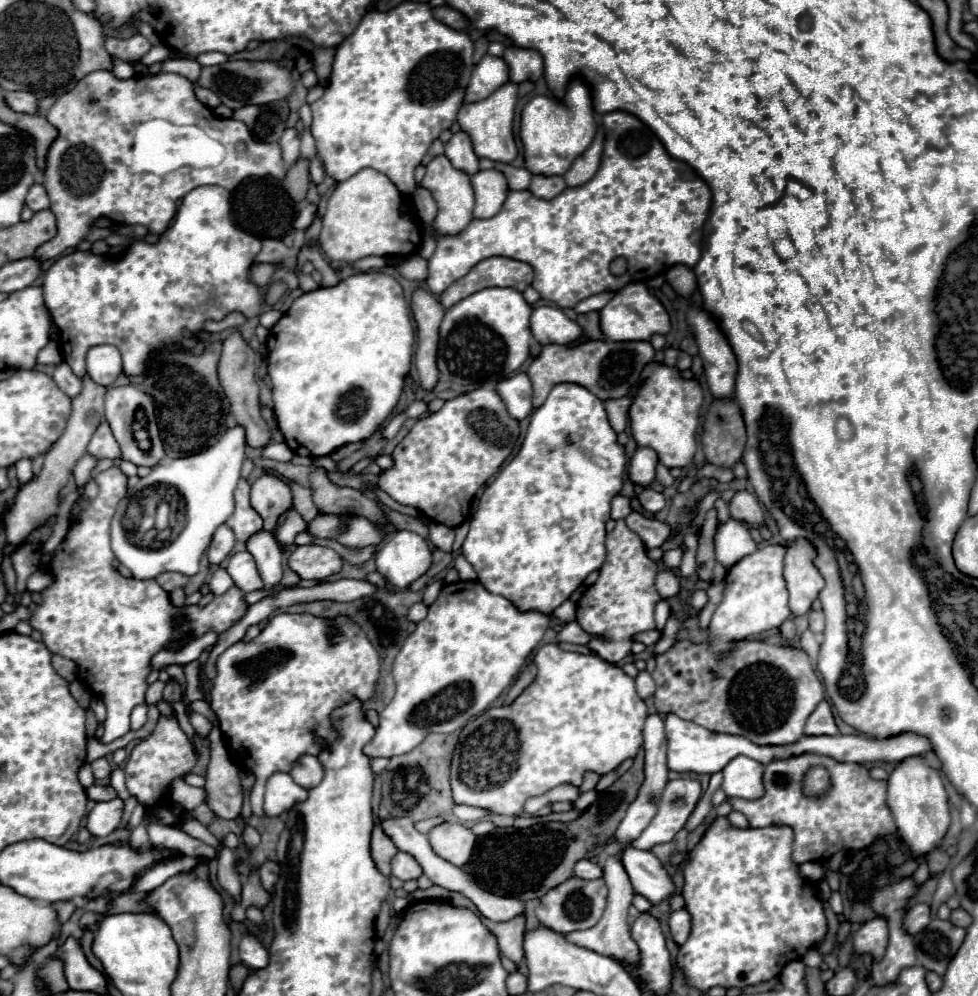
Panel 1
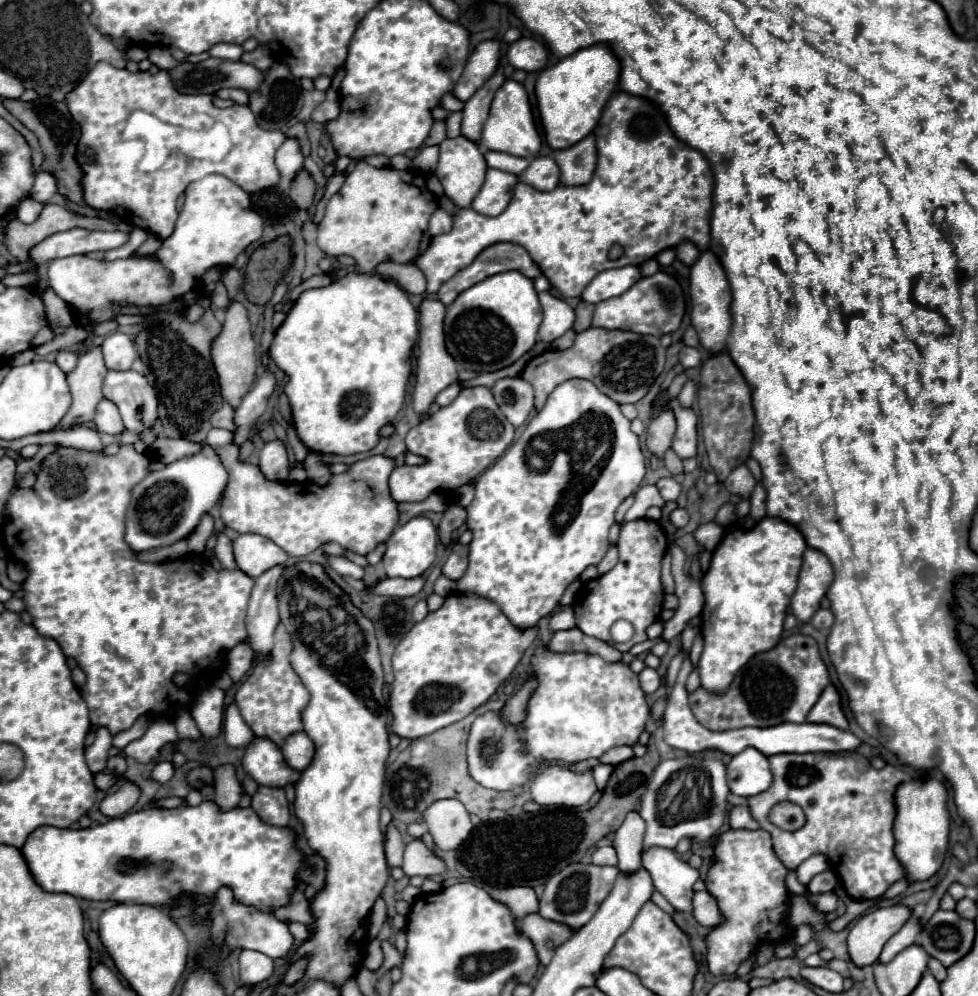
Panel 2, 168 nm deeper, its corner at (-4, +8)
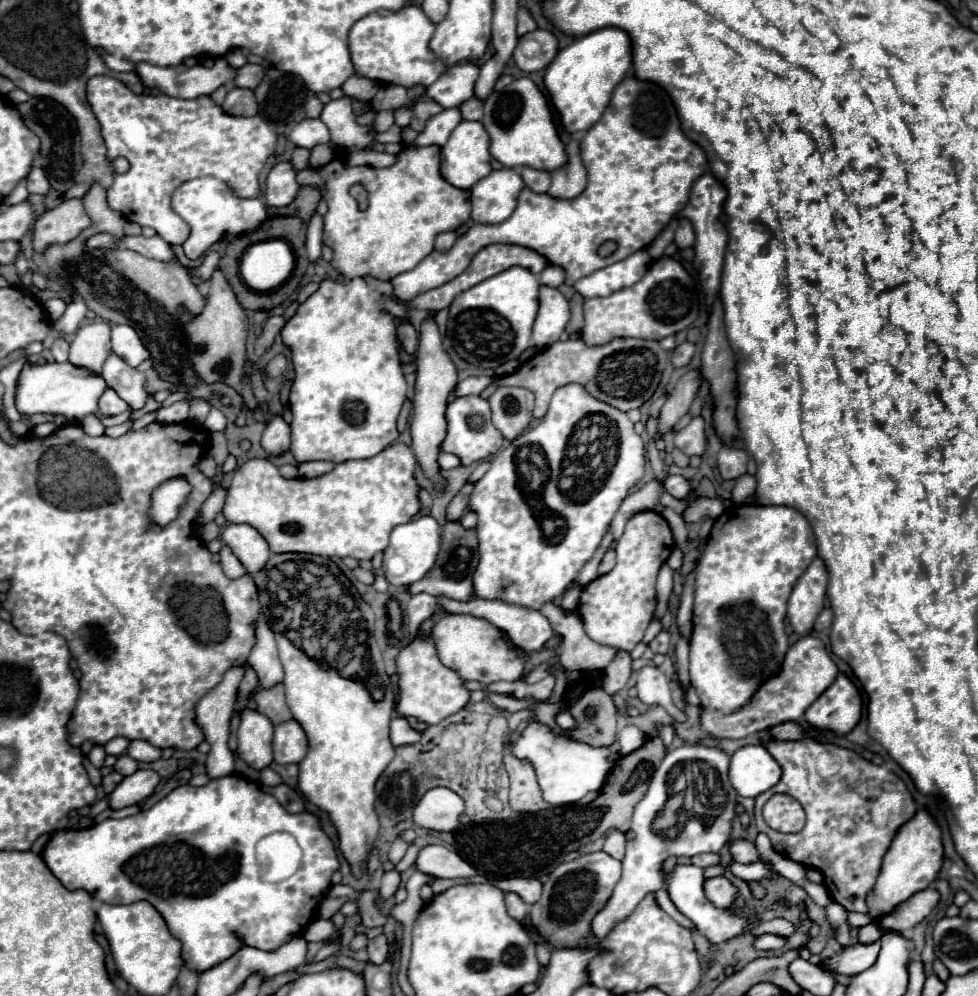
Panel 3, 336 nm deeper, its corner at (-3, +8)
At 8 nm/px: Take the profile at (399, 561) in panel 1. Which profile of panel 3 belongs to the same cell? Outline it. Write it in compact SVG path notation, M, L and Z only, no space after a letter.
M431 515L395 527L391 533L391 543L385 549L383 557L383 573L387 581L395 587L409 587L411 583L423 579L425 573L435 565L439 549L441 549L441 527Z

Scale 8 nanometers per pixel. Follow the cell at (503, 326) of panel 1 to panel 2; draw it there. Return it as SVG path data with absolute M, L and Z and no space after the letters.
M516 271L498 273L460 293L446 309L446 349L458 369L474 373L498 371L518 361L534 347L540 321L542 313L532 279Z

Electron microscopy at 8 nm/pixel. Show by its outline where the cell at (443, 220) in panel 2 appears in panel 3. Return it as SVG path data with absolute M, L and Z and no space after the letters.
M451 231L451 233L441 233L441 235L437 237L437 241L435 241L435 249L441 251L441 253L443 253L443 251L449 251L449 249L453 247L455 239L457 239L455 231Z

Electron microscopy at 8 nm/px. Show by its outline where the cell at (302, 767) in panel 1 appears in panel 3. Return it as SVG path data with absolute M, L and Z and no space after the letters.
M295 719L275 727L271 745L275 763L299 763L307 753L305 731Z

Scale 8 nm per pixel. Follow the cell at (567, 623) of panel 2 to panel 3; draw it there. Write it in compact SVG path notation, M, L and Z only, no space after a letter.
M439 597L439 605L443 605L445 609L451 609L453 613L471 613L471 615L477 615L477 617L483 617L483 619L491 621L493 625L503 629L517 647L527 649L527 651L539 651L543 647L543 643L553 635L551 623L537 609L529 609L529 607L523 607L523 605L511 605L511 603L505 603L505 601L489 601L489 599L479 599L479 597L471 599L467 603L451 601L447 597Z

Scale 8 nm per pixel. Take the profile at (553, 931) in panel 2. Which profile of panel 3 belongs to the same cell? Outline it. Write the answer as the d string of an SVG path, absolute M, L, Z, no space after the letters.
M505 893L505 905L507 913L517 921L523 921L523 917L529 913L529 905L523 903L523 899L517 893Z

